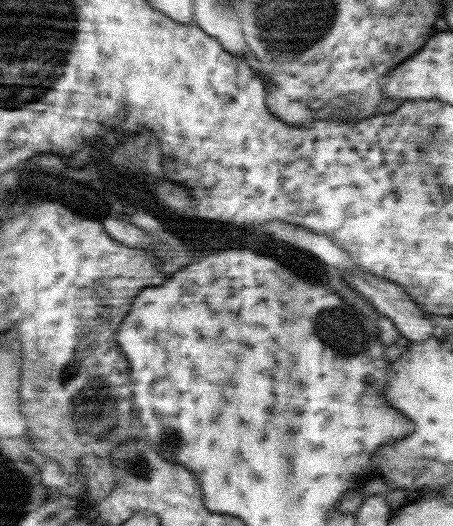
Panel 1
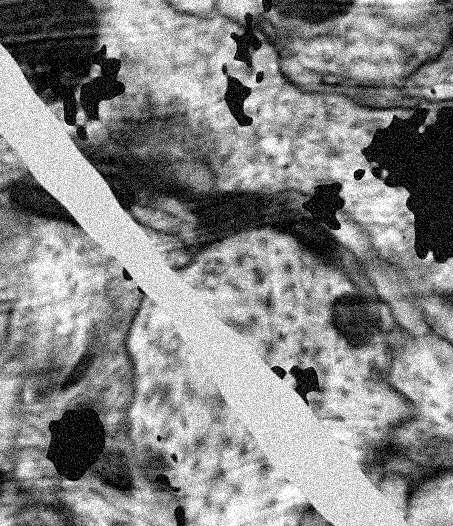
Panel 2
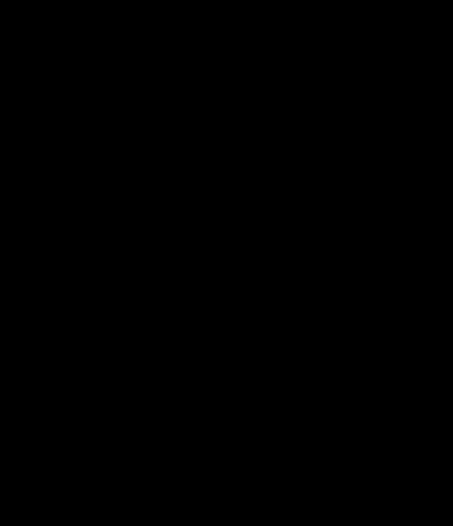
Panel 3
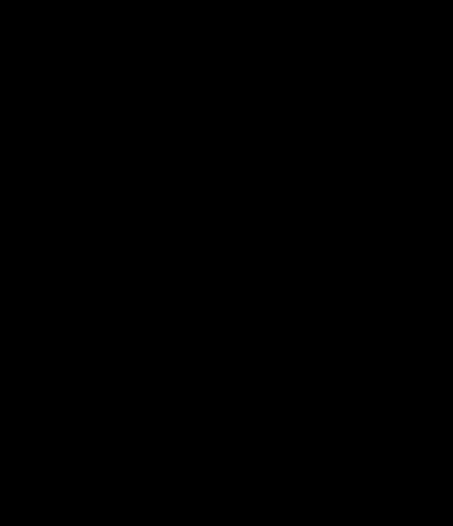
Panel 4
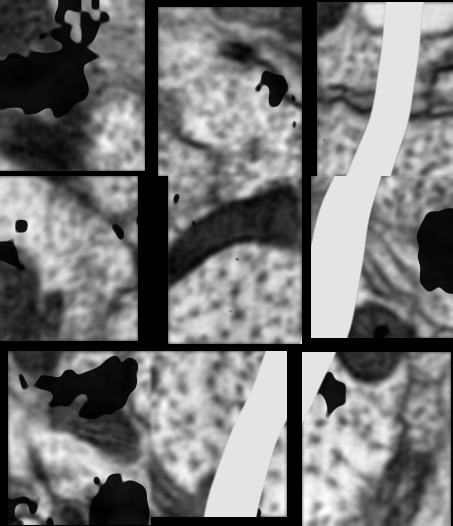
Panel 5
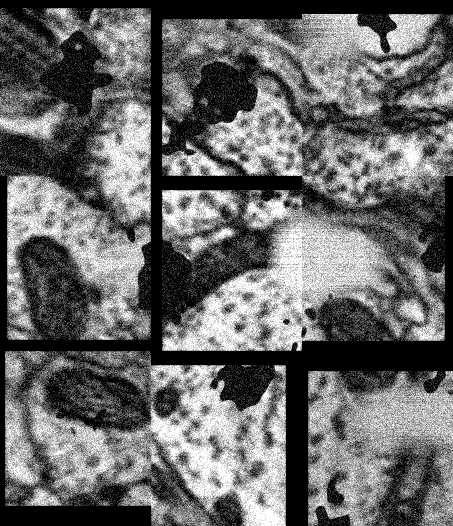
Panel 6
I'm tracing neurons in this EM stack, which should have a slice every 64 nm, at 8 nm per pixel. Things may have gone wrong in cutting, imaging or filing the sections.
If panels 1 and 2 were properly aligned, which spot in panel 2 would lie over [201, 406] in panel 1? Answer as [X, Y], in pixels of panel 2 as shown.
[189, 426]

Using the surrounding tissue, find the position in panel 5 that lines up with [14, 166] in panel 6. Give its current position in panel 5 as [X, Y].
[5, 134]

